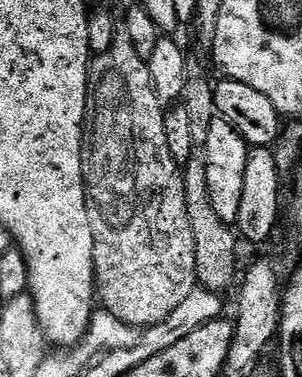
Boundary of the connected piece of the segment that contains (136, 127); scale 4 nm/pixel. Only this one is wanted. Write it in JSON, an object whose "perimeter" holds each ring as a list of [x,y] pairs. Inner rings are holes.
{"perimeter":[[[123,32],[107,48],[107,52],[96,55],[89,64],[89,99],[85,109],[85,138],[81,141],[81,163],[83,164],[83,180],[85,181],[85,203],[87,216],[91,220],[91,236],[93,237],[93,281],[95,294],[103,305],[104,313],[115,316],[126,326],[148,328],[167,320],[193,290],[198,289],[197,269],[195,268],[195,236],[191,236],[191,220],[187,220],[187,200],[183,200],[183,170],[167,149],[167,132],[163,132],[165,110],[163,104],[155,96],[155,88],[151,84],[151,72],[146,59],[135,52],[135,44]]]}

